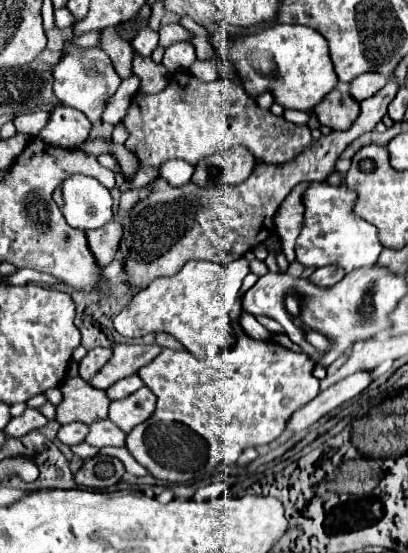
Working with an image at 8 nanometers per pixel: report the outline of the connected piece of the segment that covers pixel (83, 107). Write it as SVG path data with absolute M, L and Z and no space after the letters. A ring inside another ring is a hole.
M69 43L65 45L65 55L61 57L61 61L53 69L53 77L55 77L53 91L55 91L57 99L63 105L69 105L69 107L83 111L87 115L87 119L93 123L101 119L105 103L109 101L109 97L115 93L115 89L121 83L121 79L117 77L111 61L103 49L79 51Z

